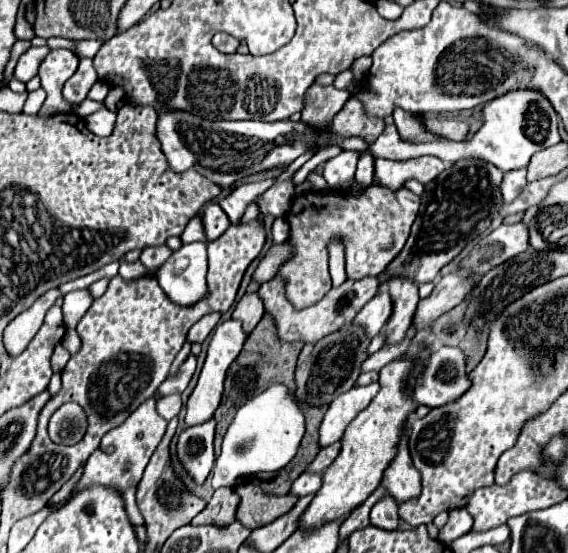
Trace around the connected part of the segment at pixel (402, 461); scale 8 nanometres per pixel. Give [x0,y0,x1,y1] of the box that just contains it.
[382,434,420,504]

